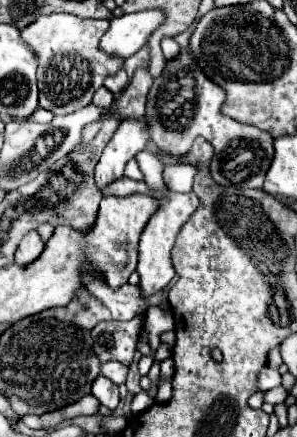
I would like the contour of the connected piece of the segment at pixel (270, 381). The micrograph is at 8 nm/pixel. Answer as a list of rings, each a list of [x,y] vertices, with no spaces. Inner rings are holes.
[[[267,367],[259,375],[261,375],[261,379],[259,379],[259,391],[269,391],[269,389],[281,385],[281,373],[277,369]]]

